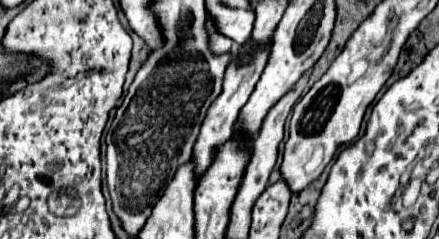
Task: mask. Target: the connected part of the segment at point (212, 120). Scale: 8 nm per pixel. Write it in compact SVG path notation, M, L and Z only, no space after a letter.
M270 47L262 49L262 51L254 51L250 53L252 55L252 61L250 65L236 65L238 63L238 55L234 55L230 67L226 69L226 77L224 77L224 89L222 93L218 95L218 99L212 103L212 107L208 109L208 115L202 123L202 129L200 129L200 135L198 135L198 141L194 145L194 157L192 157L192 163L194 163L194 179L198 181L202 177L202 173L206 173L208 165L212 163L214 155L216 155L216 149L220 145L224 145L226 141L232 139L234 135L234 123L238 119L238 113L242 109L242 105L248 101L250 93L254 91L254 85L258 83L258 77L262 73L262 69L266 67L266 61L268 61L268 53L270 53Z

